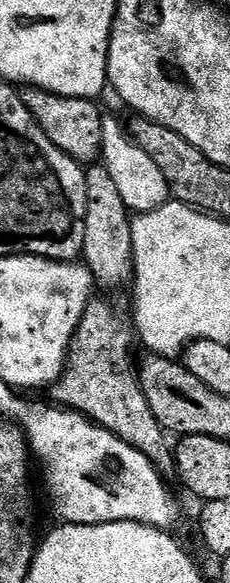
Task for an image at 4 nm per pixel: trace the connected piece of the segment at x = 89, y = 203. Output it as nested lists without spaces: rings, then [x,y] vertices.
[[[92,164],[85,169],[86,220],[84,221],[83,265],[92,274],[97,287],[112,290],[115,286],[127,287],[134,278],[132,260],[132,218],[128,205],[122,200],[110,172],[103,164]]]

